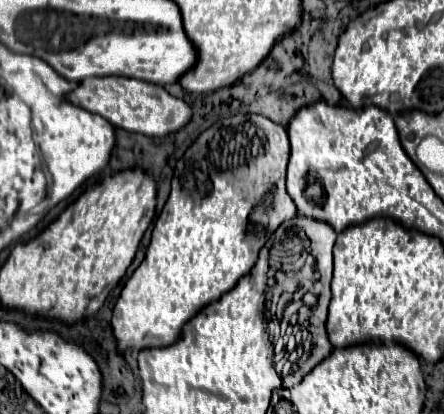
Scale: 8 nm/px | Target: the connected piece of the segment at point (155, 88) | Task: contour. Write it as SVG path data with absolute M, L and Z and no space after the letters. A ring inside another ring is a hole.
M87 77L77 89L67 93L67 99L89 113L105 117L115 127L149 137L165 137L183 127L191 117L191 107L183 99L169 95L161 85L129 77Z

